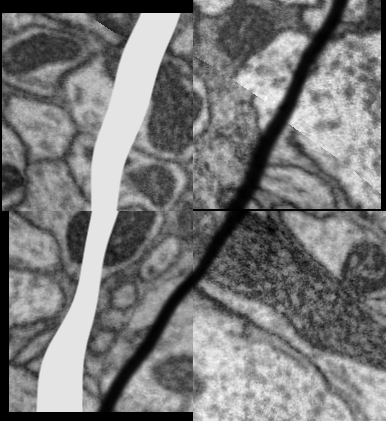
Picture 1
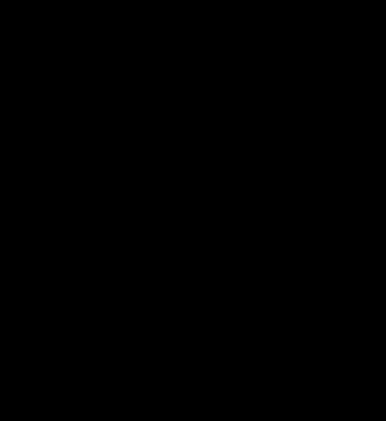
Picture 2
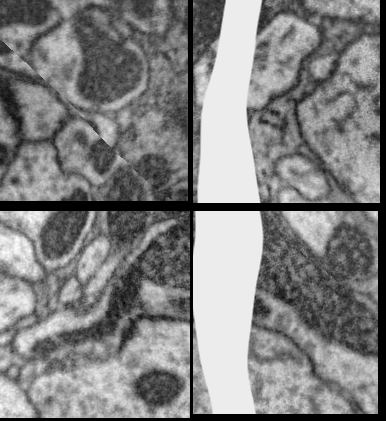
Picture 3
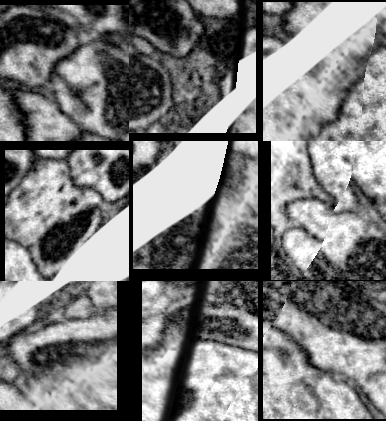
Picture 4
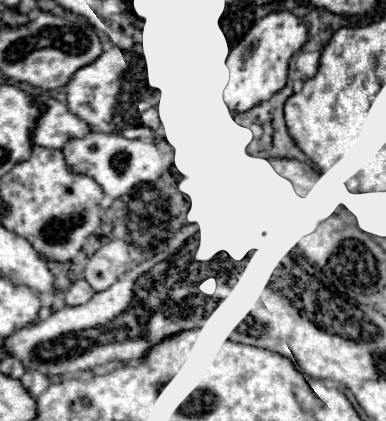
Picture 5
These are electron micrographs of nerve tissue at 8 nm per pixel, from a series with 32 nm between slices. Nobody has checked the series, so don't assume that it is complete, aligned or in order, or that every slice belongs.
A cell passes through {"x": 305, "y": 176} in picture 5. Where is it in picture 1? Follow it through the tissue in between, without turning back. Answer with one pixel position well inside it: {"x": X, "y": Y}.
{"x": 298, "y": 187}

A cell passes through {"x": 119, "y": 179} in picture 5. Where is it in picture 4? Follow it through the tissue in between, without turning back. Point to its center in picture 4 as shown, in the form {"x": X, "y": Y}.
{"x": 116, "y": 172}

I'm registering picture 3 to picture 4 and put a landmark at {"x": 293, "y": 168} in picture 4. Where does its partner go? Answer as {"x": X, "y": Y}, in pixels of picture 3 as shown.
{"x": 285, "y": 128}

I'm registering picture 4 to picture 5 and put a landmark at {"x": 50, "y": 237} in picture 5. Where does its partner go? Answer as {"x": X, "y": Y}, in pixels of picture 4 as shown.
{"x": 52, "y": 247}

